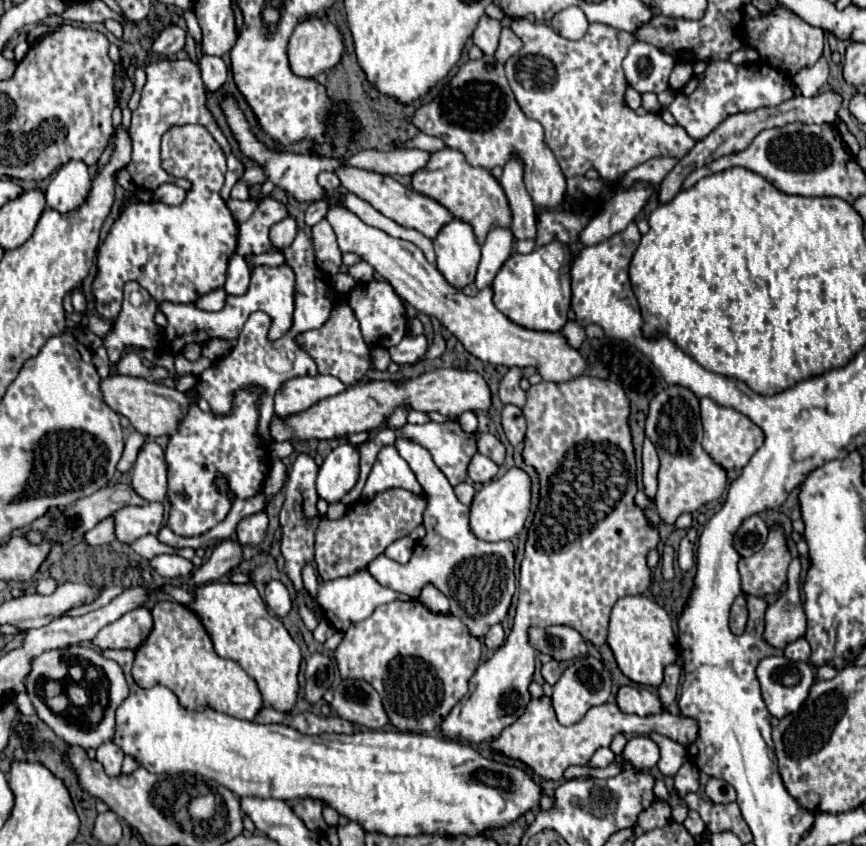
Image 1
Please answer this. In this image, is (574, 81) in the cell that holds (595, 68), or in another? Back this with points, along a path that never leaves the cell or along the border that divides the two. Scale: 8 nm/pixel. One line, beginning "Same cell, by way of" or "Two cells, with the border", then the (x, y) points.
Same cell, by way of (583, 74)

